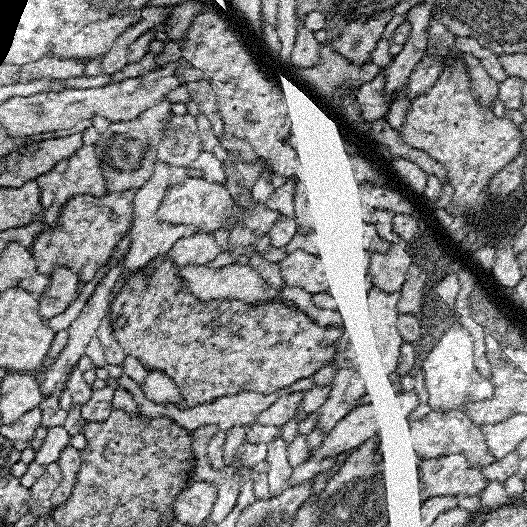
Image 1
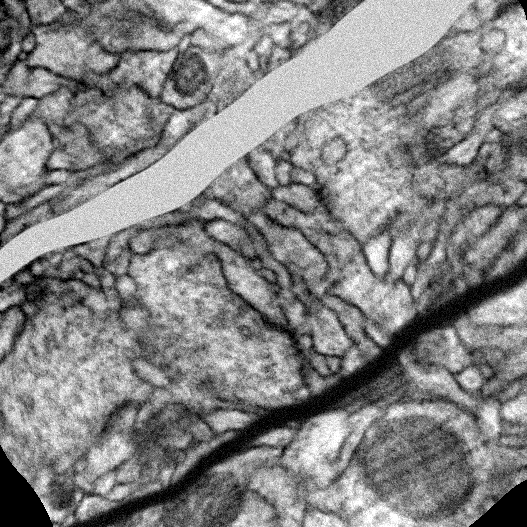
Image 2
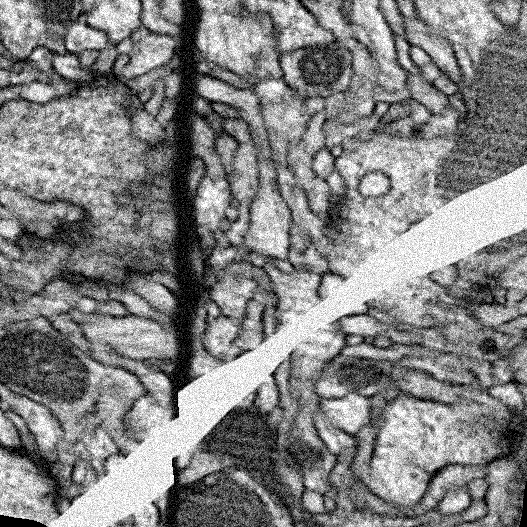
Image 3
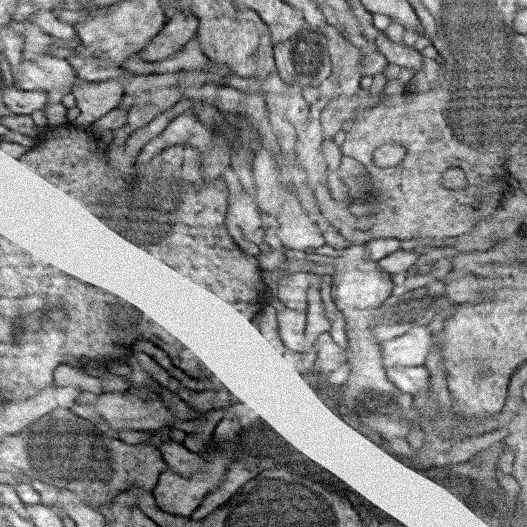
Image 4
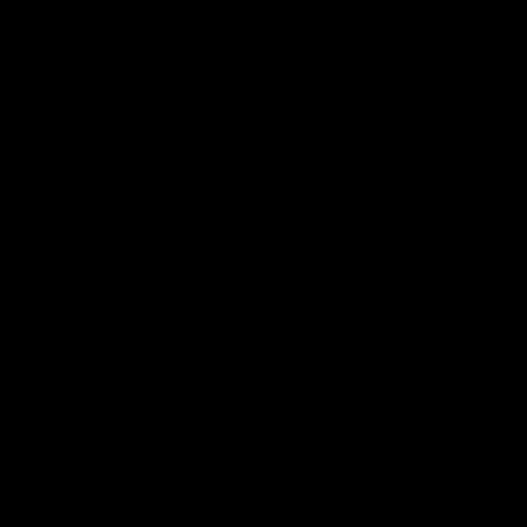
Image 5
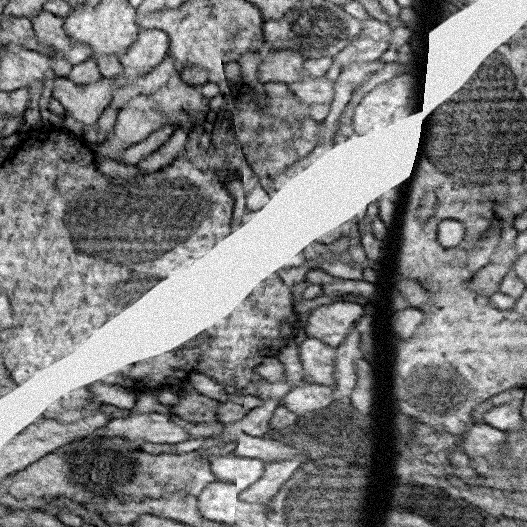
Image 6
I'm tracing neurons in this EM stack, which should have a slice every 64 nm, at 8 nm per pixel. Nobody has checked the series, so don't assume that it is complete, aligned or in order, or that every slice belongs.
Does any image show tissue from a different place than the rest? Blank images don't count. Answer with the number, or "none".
none

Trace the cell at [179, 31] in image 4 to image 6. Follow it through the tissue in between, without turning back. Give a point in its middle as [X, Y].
[152, 45]

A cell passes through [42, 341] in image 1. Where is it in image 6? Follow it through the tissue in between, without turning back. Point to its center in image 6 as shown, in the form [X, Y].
[109, 27]

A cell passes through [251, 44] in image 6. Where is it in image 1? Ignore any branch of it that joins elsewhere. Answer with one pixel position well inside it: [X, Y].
[92, 230]

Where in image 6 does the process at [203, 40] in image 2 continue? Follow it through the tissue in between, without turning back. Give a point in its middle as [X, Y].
[371, 46]

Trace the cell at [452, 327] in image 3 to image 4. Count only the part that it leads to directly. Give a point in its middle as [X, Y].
[526, 231]

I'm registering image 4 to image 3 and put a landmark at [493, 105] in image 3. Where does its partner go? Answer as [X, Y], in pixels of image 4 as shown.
[466, 48]

